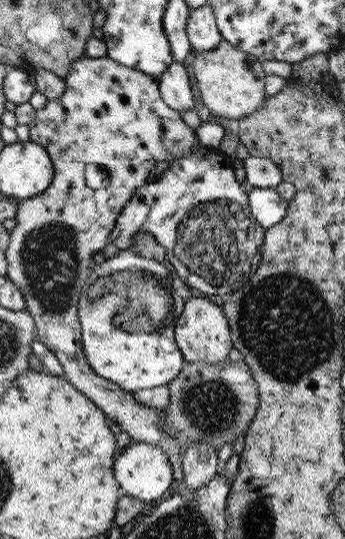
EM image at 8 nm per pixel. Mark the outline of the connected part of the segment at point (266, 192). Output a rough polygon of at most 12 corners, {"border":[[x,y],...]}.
{"border":[[253,187],[250,208],[268,229],[289,204],[272,188]]}

